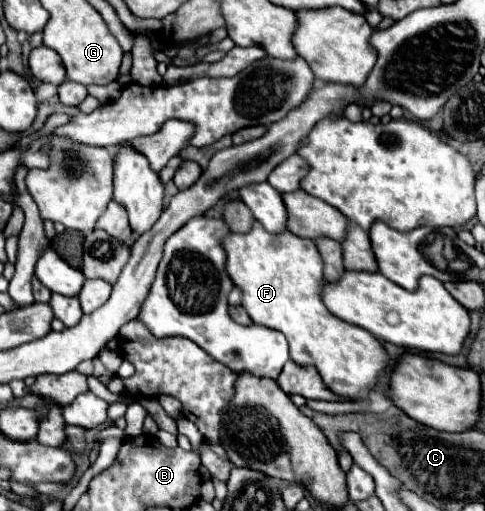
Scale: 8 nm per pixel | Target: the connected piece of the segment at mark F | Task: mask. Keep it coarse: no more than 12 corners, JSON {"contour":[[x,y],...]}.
{"contour":[[223,238],[255,324],[279,330],[299,366],[365,400],[389,364],[373,334],[323,304],[313,240]]}

